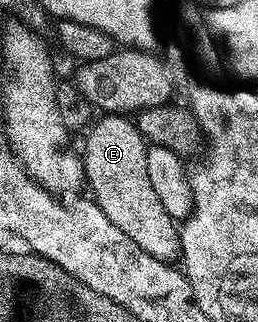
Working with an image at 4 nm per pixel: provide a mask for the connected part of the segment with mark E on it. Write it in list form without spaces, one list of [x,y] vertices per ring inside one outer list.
[[[103,114],[91,122],[85,132],[86,144],[80,147],[84,183],[98,208],[144,253],[157,259],[174,261],[180,255],[180,231],[176,220],[164,213],[164,205],[156,198],[148,182],[148,169],[144,169],[147,140],[138,131],[137,122],[126,115]]]

